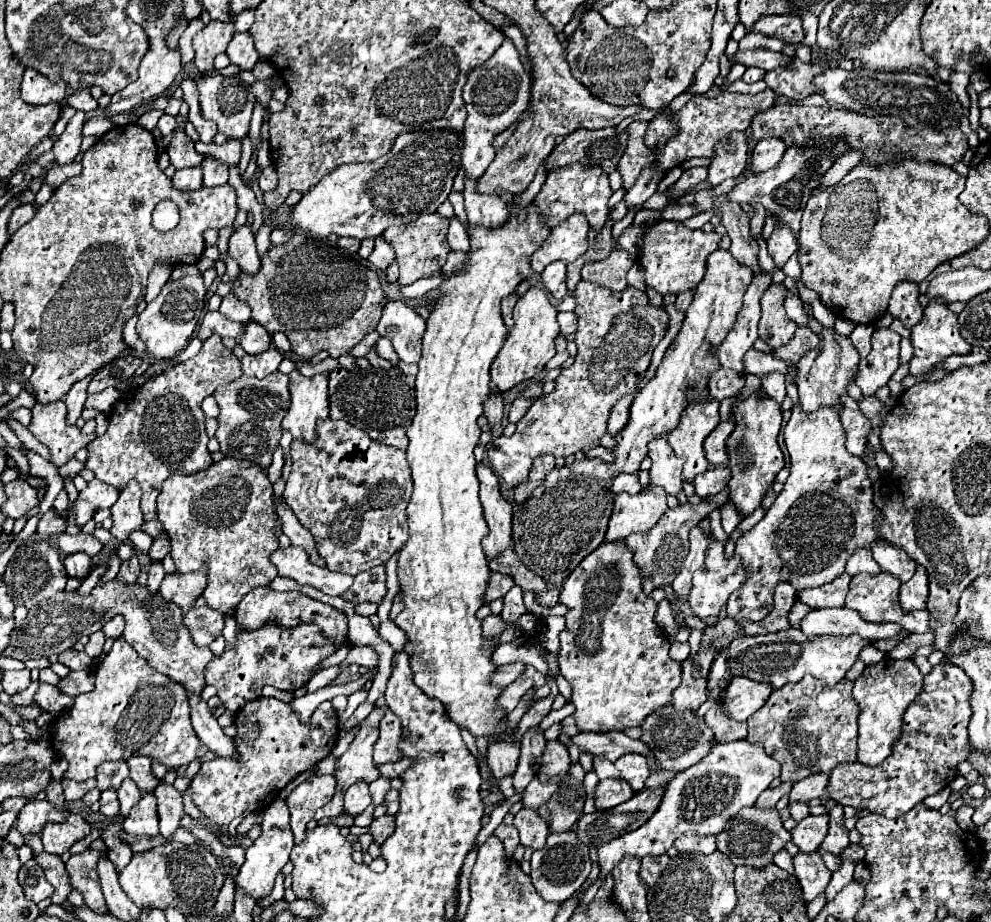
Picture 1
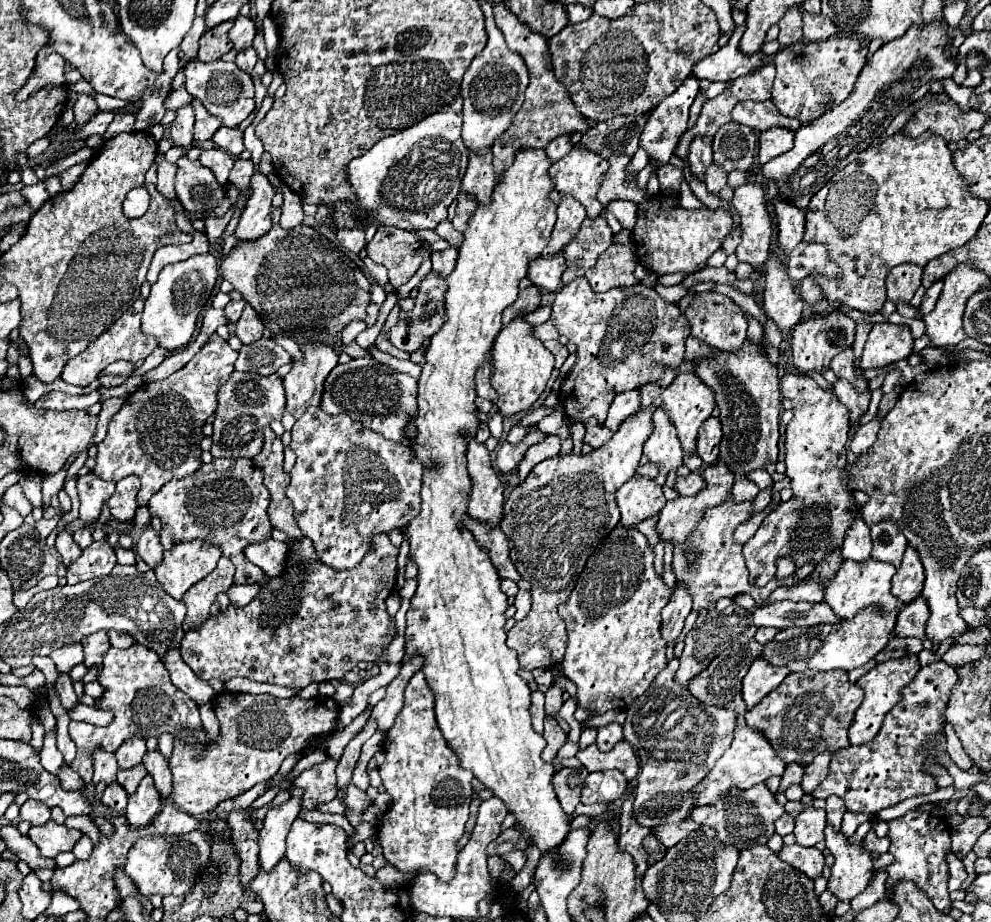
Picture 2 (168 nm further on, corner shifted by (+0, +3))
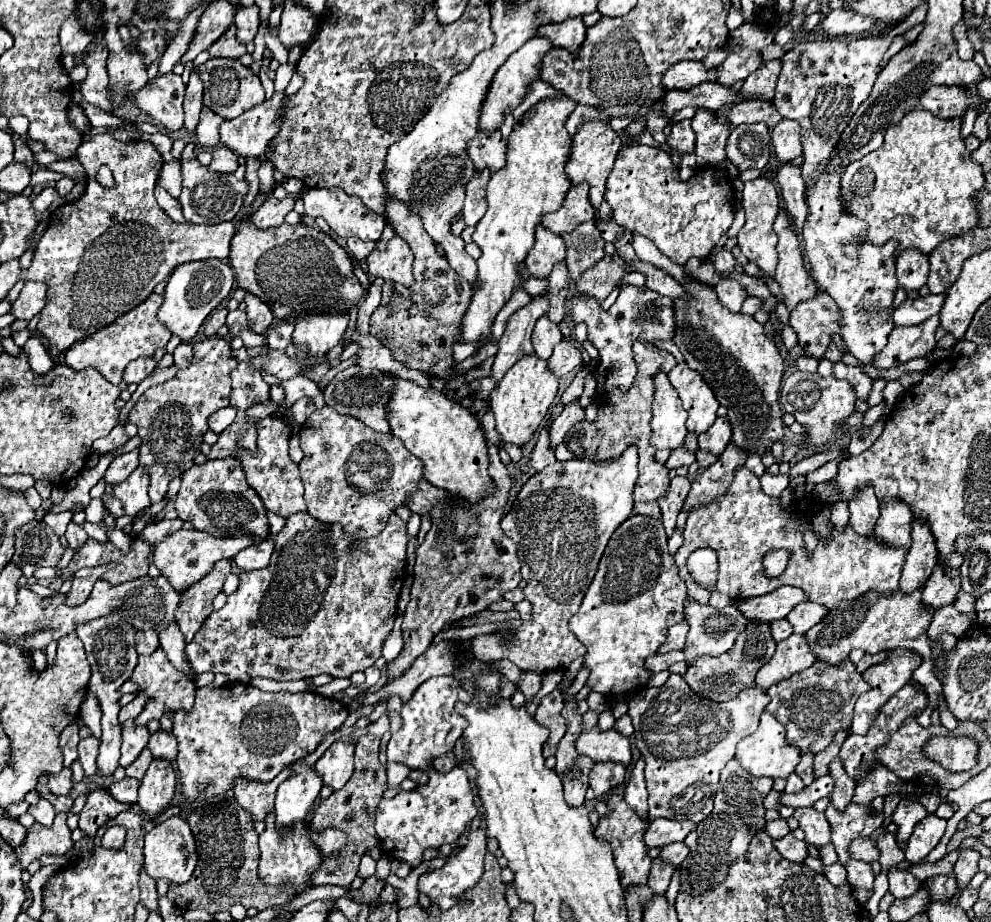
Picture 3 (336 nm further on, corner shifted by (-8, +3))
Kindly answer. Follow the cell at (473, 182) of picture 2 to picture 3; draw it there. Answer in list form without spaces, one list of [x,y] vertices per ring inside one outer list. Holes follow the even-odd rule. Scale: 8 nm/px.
[[[478,131],[468,145],[468,155],[476,167],[476,171],[500,171],[506,161],[506,139],[500,131],[488,135]]]

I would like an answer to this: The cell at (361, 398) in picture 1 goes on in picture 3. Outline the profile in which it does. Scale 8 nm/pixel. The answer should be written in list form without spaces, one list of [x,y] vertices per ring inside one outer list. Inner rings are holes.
[[[352,365],[336,373],[336,377],[326,385],[322,393],[324,393],[326,405],[336,409],[338,413],[352,415],[376,431],[390,433],[390,423],[386,419],[386,403],[390,403],[390,393],[394,393],[394,379],[388,377],[384,371]]]

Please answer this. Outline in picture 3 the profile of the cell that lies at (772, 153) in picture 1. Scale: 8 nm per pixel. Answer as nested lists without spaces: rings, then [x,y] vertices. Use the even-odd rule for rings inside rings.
[[[782,119],[772,129],[772,147],[780,163],[788,163],[794,157],[802,155],[802,145],[800,145],[800,125],[794,123],[792,119]]]

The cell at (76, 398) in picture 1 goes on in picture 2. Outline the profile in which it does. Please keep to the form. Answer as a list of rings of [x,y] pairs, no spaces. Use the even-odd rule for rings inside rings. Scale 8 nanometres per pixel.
[[[140,297],[110,329],[104,331],[104,335],[100,335],[96,341],[92,341],[86,351],[82,351],[80,355],[72,357],[72,359],[66,363],[66,367],[64,367],[62,375],[60,375],[61,379],[68,384],[85,387],[92,381],[98,379],[98,375],[100,375],[110,363],[114,363],[114,361],[118,361],[118,359],[132,361],[132,363],[136,363],[138,359],[146,359],[146,357],[158,347],[158,341],[156,341],[154,337],[150,337],[150,335],[146,335],[146,333],[140,331],[140,317],[142,317],[144,301],[146,301],[146,299]]]

